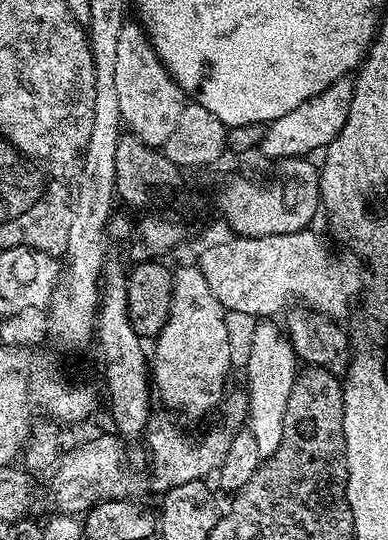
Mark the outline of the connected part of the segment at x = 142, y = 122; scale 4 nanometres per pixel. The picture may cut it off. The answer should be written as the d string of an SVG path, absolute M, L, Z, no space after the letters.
M127 20L120 28L120 36L116 39L116 97L120 100L120 112L125 129L135 134L144 144L155 148L165 147L172 128L176 128L176 120L180 120L180 112L188 104L186 93L176 84L160 56L154 50L150 37L137 21Z

